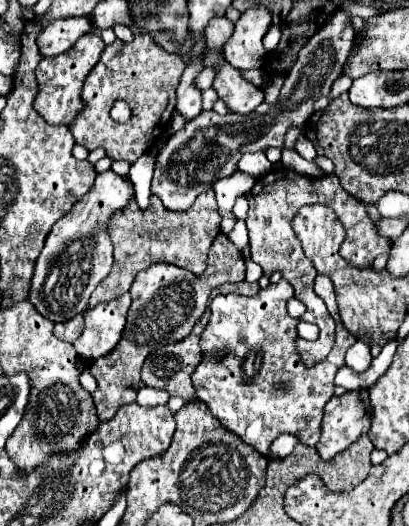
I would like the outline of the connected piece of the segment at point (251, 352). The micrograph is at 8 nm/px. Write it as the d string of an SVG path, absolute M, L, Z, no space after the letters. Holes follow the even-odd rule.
M318 275L314 283L316 295L326 303L328 313L336 321L336 341L328 357L312 367L306 367L294 347L298 337L296 325L286 311L286 301L294 295L292 285L282 279L276 285L260 289L254 297L218 295L210 303L210 321L202 333L202 349L206 351L202 365L192 373L196 397L204 401L210 413L246 445L266 455L270 443L282 435L292 433L302 445L314 447L320 439L320 421L324 405L334 395L334 377L344 367L344 355L352 341L356 341L338 315L334 285L328 277ZM228 347L228 357L216 361L210 357L212 349Z

